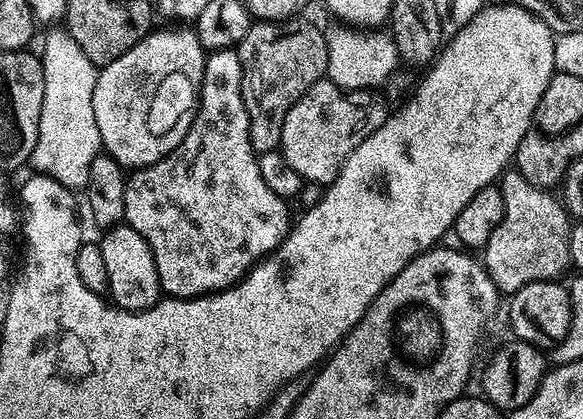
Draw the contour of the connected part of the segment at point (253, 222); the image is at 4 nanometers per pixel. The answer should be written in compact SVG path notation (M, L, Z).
M224 48L218 52L209 52L205 57L205 73L201 79L201 91L197 101L197 113L191 122L191 126L187 130L187 134L180 144L170 156L165 159L148 164L145 168L138 168L128 173L125 182L125 218L124 223L129 224L135 230L139 230L139 234L143 234L143 238L147 238L147 242L153 251L155 258L155 266L159 270L159 282L161 283L161 291L169 298L188 298L190 296L203 296L221 291L222 288L232 288L238 280L244 277L245 273L253 267L254 264L265 259L266 256L277 251L277 247L285 241L285 237L289 235L291 227L291 216L289 220L289 208L287 200L267 186L263 182L263 177L259 170L258 153L253 151L251 146L251 138L249 137L249 119L247 118L247 110L243 106L243 94L241 93L241 63L239 62L239 54L231 48Z

